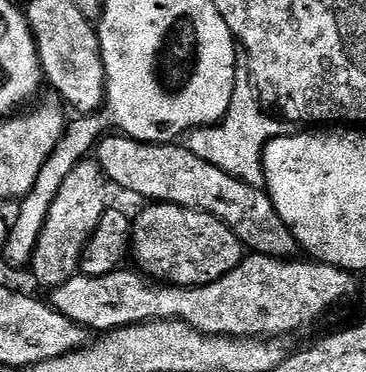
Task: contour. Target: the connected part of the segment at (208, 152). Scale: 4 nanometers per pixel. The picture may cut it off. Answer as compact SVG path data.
M239 54L236 61L236 81L232 89L232 105L228 105L228 113L211 127L198 127L189 132L185 136L184 145L189 151L196 153L196 157L208 161L208 165L216 165L216 169L224 169L224 173L248 185L265 188L266 174L262 158L266 146L288 131L287 124L281 118L273 119L269 114L273 115L259 99L258 89L250 77L250 56Z

